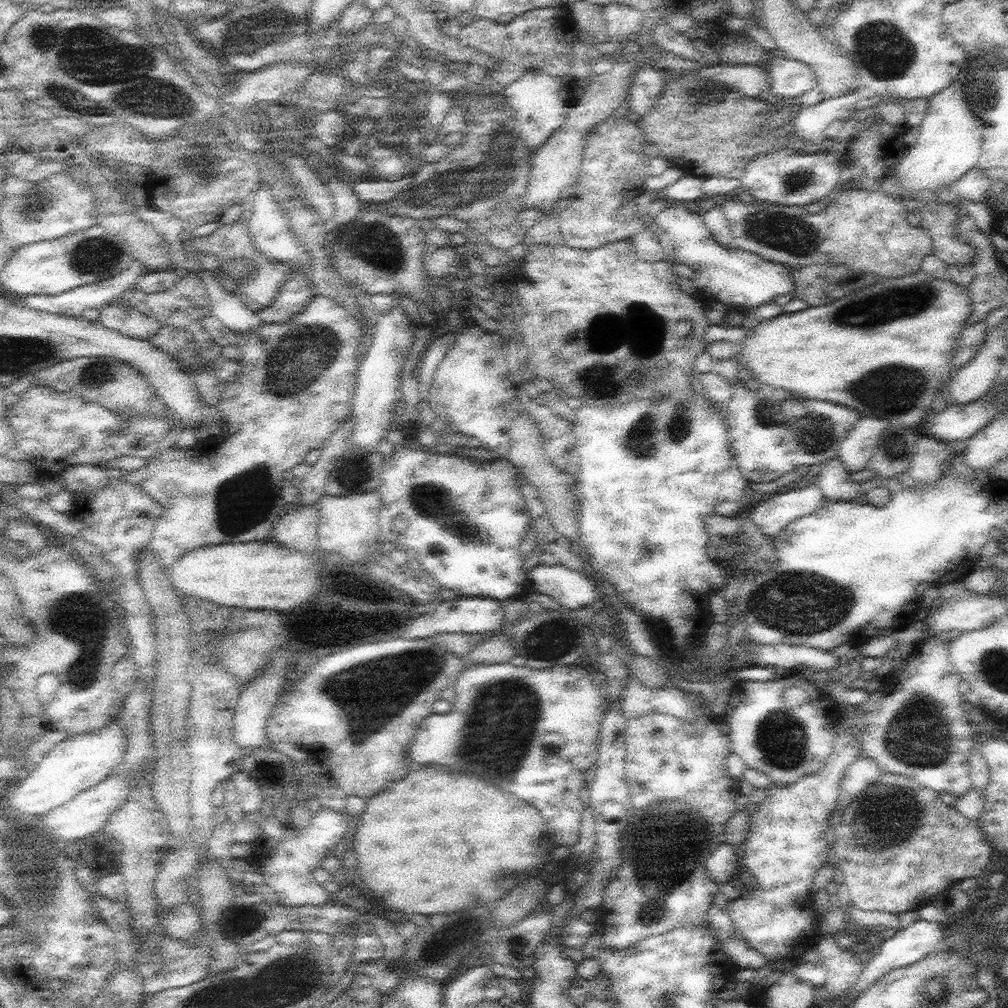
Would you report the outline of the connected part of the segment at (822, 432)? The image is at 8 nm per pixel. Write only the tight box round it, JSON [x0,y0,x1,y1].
[724,377,861,482]

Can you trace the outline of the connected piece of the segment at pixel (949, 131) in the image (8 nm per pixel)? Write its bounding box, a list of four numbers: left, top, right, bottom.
[894,76,985,206]

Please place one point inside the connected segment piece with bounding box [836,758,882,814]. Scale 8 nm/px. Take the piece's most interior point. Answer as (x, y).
(862, 772)

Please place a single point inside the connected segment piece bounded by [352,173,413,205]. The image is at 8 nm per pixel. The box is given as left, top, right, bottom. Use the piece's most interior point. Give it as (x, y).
(372, 192)

